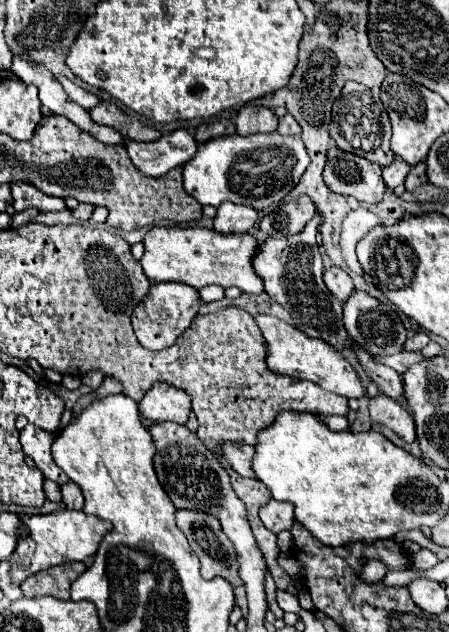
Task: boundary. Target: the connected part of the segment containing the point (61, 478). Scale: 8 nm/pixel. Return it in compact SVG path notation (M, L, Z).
M27 424L23 430L21 430L21 446L23 446L23 452L27 456L33 458L33 462L37 464L37 468L43 472L43 476L47 480L53 480L57 482L59 486L69 482L69 478L65 476L65 472L61 472L61 468L57 468L53 464L53 458L51 458L51 442L53 442L53 434L33 426L33 424Z

